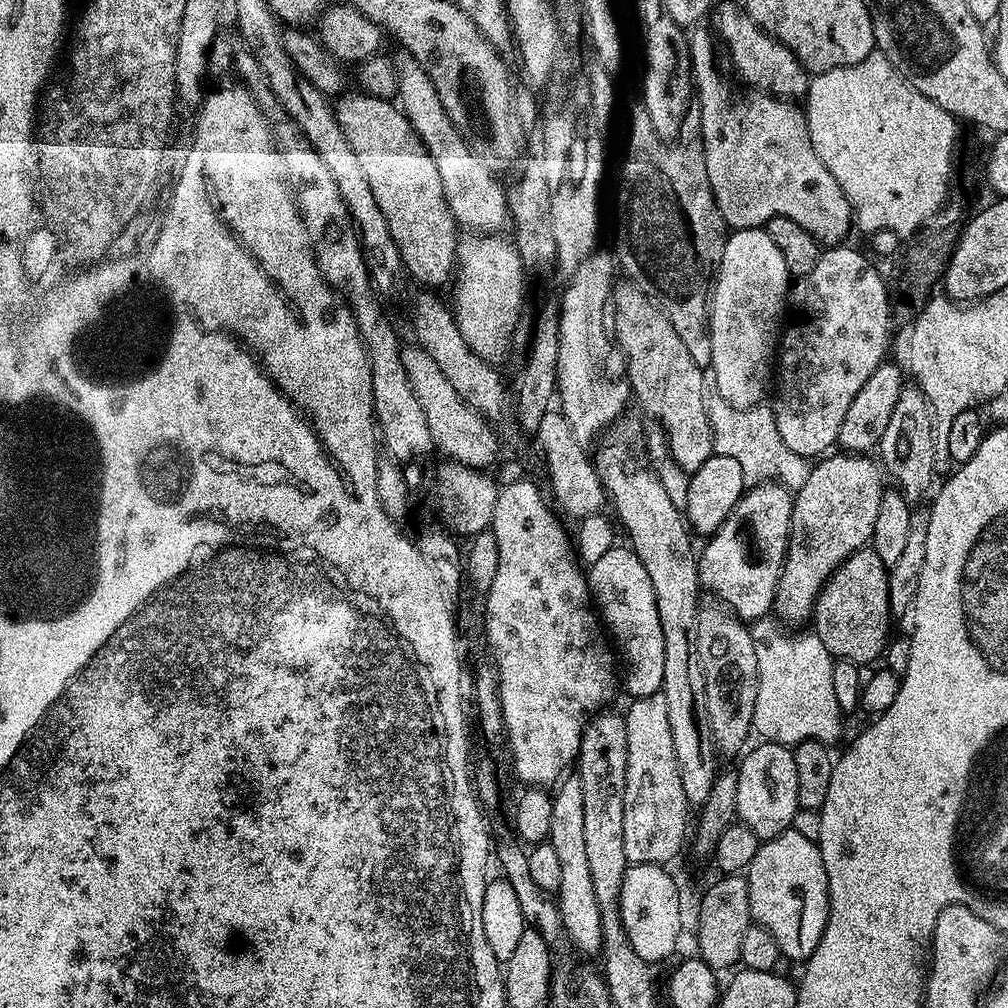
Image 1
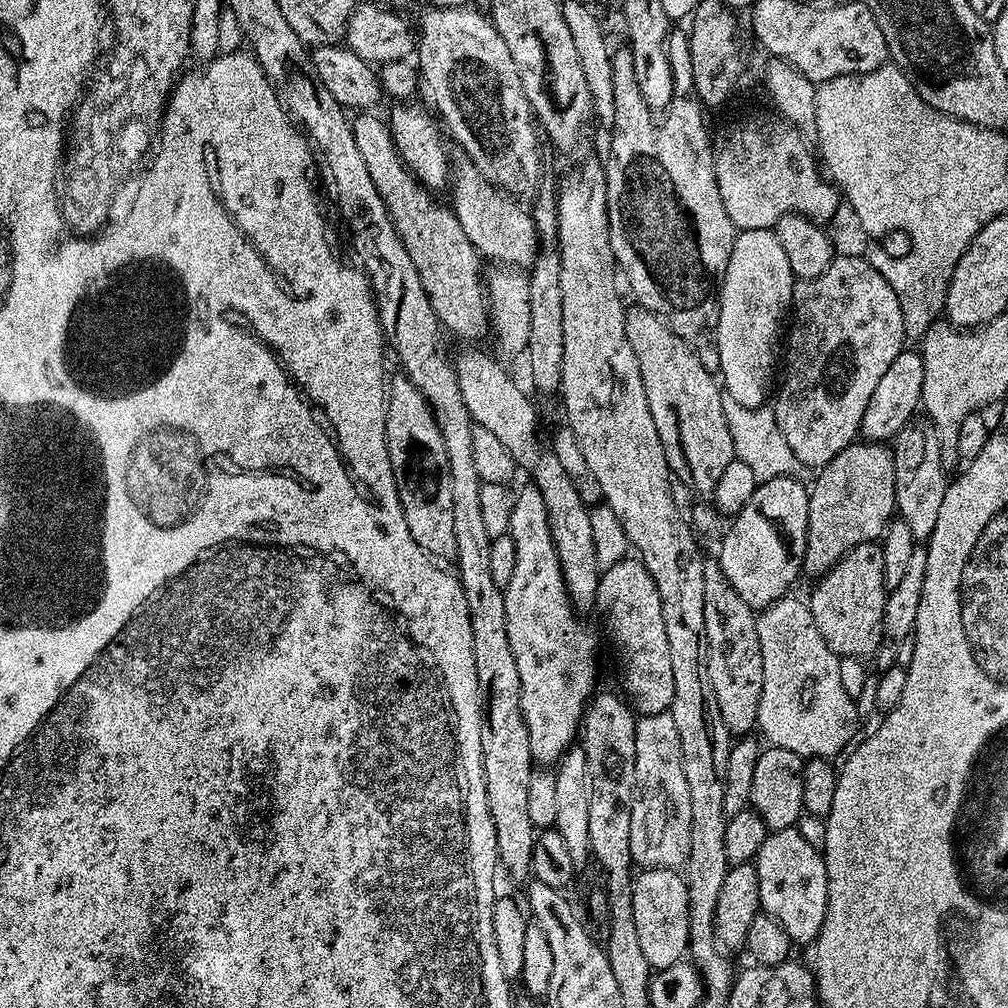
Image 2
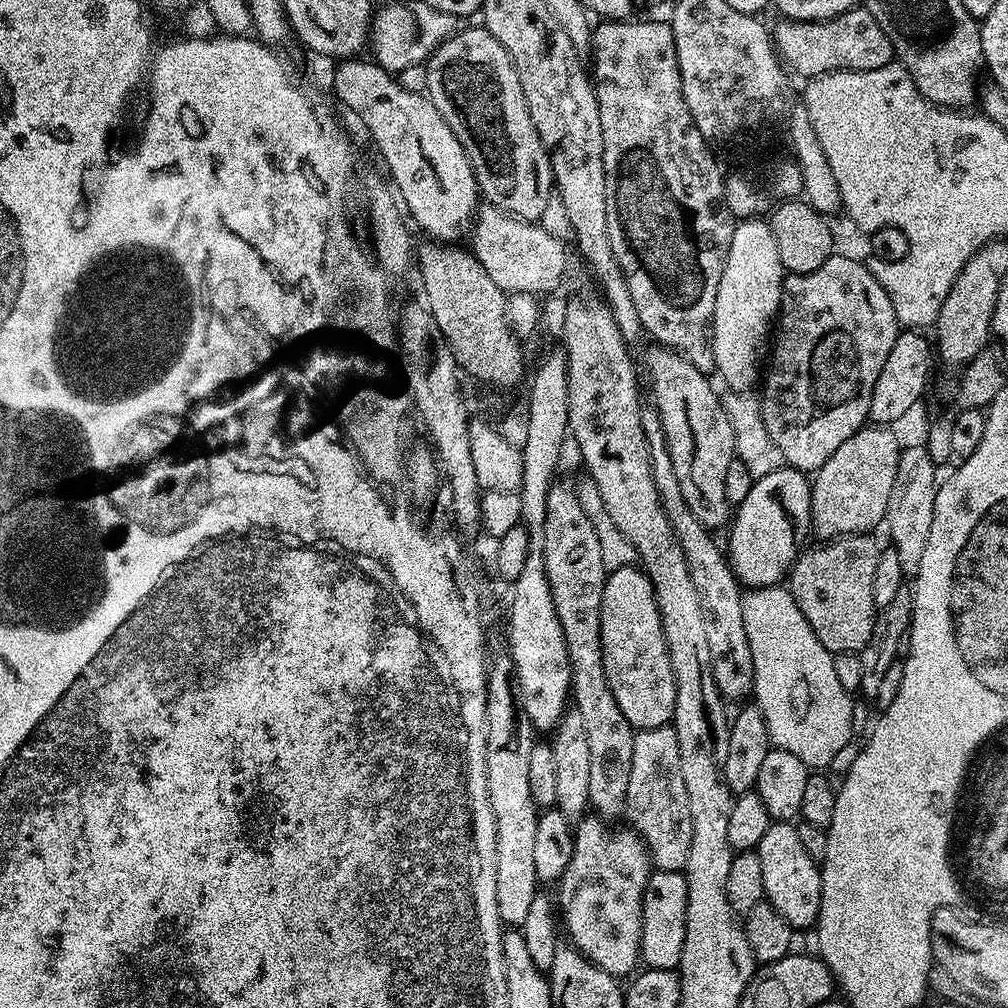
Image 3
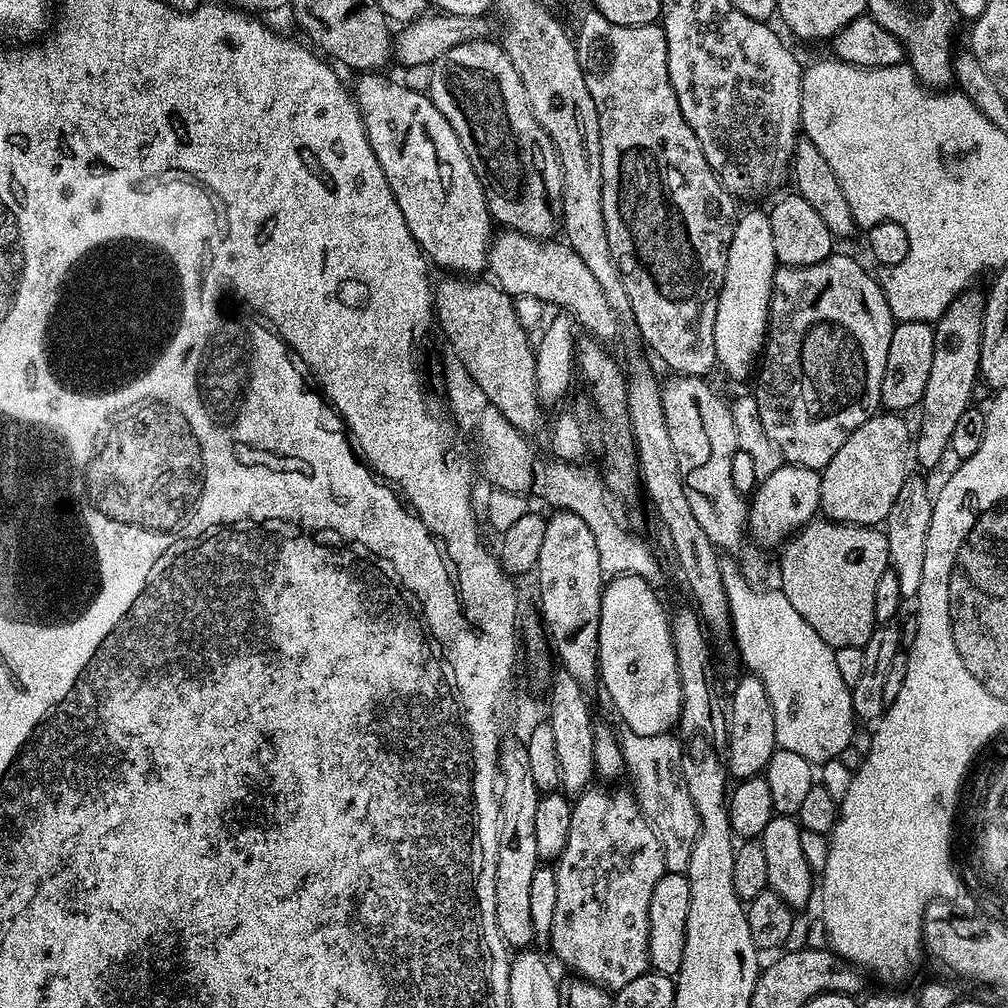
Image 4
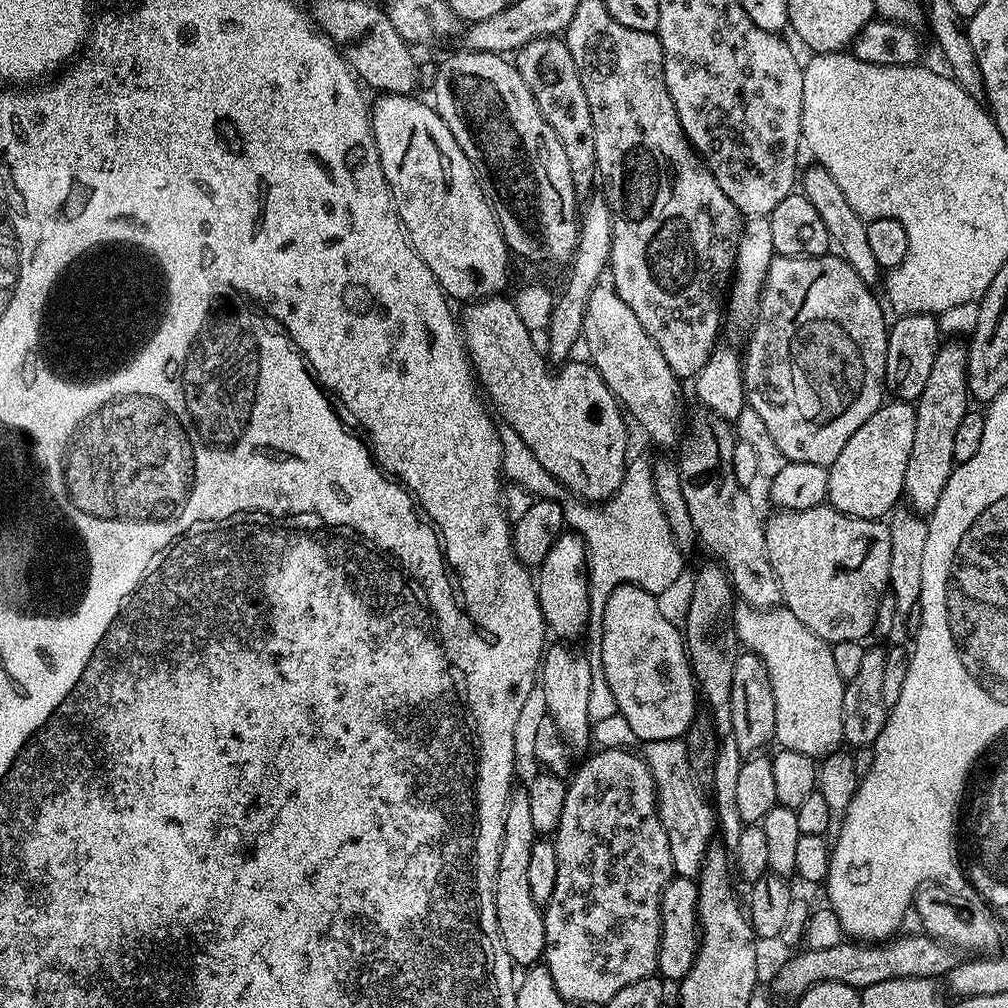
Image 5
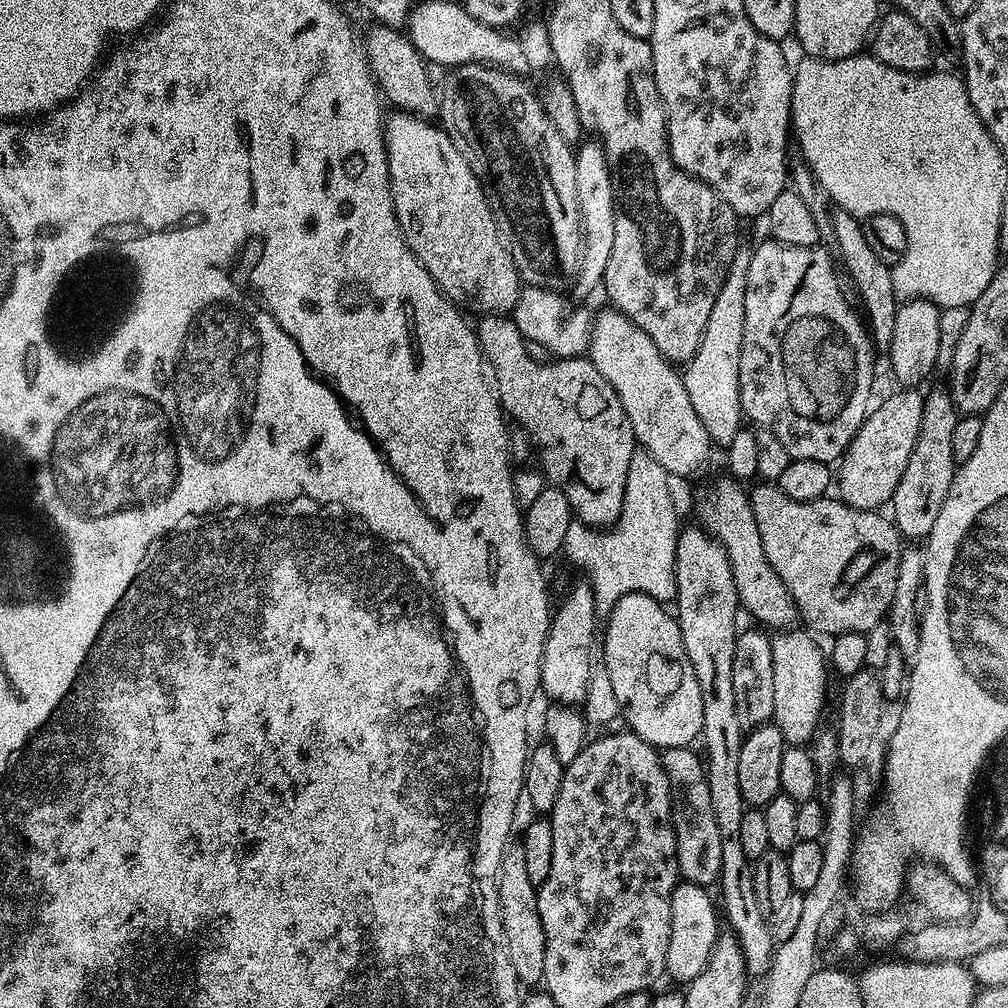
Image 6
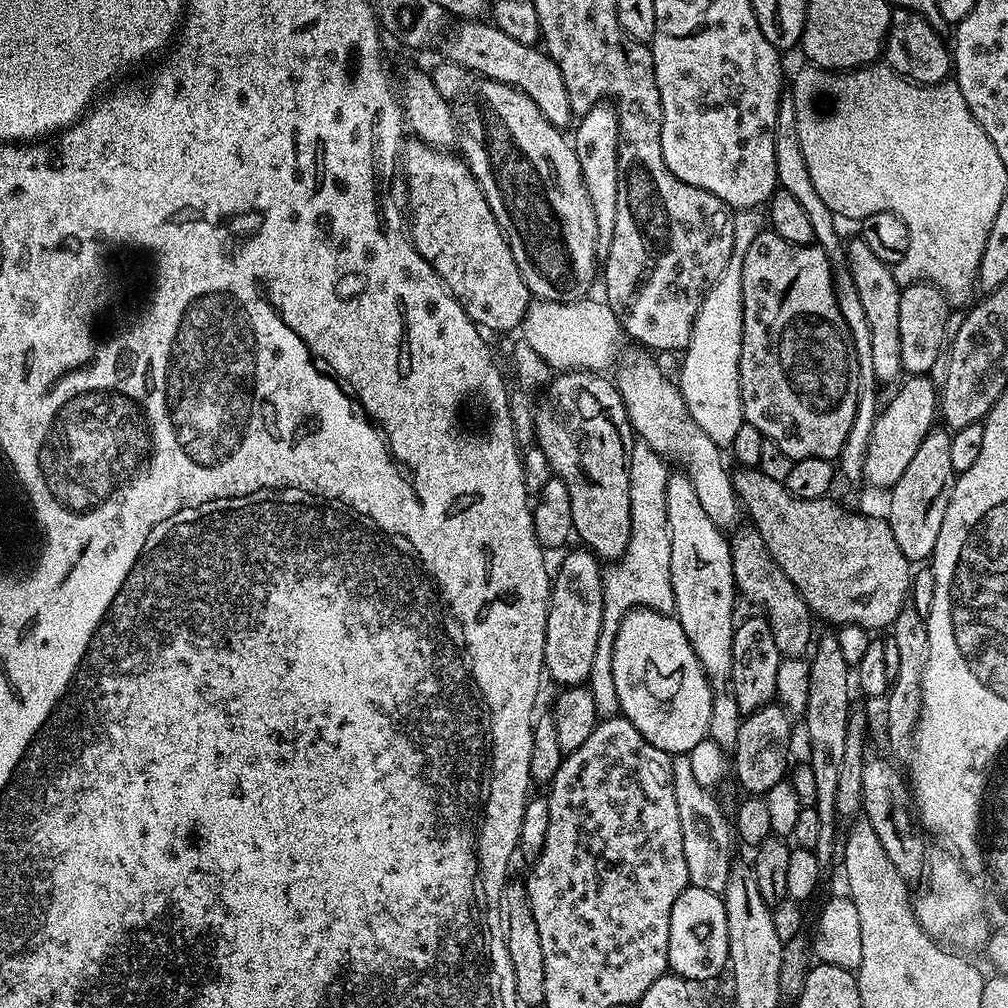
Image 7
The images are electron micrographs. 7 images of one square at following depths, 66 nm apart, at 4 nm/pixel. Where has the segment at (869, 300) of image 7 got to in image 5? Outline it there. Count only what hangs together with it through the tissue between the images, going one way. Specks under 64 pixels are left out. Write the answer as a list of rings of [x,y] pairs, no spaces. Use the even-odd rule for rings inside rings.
[[[815,162],[809,163],[809,165],[805,172],[803,169],[799,173],[799,191],[808,199],[810,206],[814,206],[815,212],[822,217],[822,222],[826,225],[828,239],[834,245],[839,256],[852,267],[854,274],[858,274],[858,278],[862,278],[862,282],[869,286],[875,285],[875,280],[881,279],[882,270],[878,266],[878,261],[874,259],[870,245],[868,245],[866,221],[858,215],[854,206],[850,206],[850,202],[846,202],[846,194],[842,194],[838,182],[834,182],[830,170],[826,170],[821,164]]]

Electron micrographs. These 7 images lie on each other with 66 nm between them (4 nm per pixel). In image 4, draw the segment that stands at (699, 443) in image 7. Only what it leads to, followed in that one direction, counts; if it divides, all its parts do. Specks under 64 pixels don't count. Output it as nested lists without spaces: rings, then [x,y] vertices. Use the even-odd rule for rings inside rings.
[[[501,231],[493,239],[488,250],[487,271],[492,272],[491,279],[499,288],[513,298],[528,297],[536,299],[544,306],[557,304],[560,310],[567,310],[574,317],[581,329],[585,328],[589,337],[600,342],[609,342],[618,333],[616,312],[606,302],[602,286],[590,274],[590,266],[578,258],[578,254],[568,247],[567,243],[555,244],[555,239],[536,240],[521,232]]]

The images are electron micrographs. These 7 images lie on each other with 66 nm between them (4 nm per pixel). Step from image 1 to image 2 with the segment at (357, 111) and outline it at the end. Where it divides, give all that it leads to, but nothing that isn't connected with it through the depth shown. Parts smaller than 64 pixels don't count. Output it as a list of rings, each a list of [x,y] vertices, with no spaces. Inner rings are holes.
[[[360,114],[352,120],[354,142],[358,142],[366,170],[370,170],[370,178],[398,230],[398,238],[402,238],[402,246],[406,254],[410,254],[410,262],[414,262],[414,270],[418,270],[422,290],[426,290],[426,298],[430,298],[430,306],[440,319],[441,329],[449,337],[457,336],[460,340],[487,337],[490,321],[486,280],[482,272],[480,276],[480,253],[470,238],[466,238],[466,230],[462,230],[451,207],[435,204],[431,198],[433,195],[408,171],[385,121],[372,115],[376,114]]]

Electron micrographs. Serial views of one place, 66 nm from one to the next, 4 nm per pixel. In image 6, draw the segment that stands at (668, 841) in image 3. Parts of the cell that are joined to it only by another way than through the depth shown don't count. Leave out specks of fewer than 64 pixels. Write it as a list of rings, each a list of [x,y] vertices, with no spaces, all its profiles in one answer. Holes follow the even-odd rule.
[[[691,747],[665,748],[660,761],[668,775],[668,781],[672,783],[672,829],[676,835],[676,853],[681,877],[689,884],[712,886],[719,881],[722,870],[722,838],[718,834],[718,822],[714,822],[714,810],[710,806],[710,786],[705,765],[701,757],[696,757],[692,751]]]

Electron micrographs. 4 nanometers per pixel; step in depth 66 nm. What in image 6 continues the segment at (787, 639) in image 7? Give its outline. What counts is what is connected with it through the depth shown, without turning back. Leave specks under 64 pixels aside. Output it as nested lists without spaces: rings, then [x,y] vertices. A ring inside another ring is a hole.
[[[735,479],[720,480],[713,490],[712,496],[704,496],[700,500],[700,520],[705,532],[712,536],[726,550],[726,558],[730,558],[730,570],[734,574],[734,586],[740,599],[741,609],[753,616],[757,625],[768,630],[788,630],[797,623],[798,613],[794,606],[794,598],[786,590],[782,578],[774,574],[774,566],[766,562],[766,550],[762,550],[762,538],[758,534],[758,522],[754,522],[754,510],[747,491],[743,492],[741,485]]]

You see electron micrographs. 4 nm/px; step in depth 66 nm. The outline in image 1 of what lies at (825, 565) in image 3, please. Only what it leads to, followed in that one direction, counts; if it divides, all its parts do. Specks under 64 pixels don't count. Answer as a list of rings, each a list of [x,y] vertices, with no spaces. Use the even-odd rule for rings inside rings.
[[[865,546],[857,550],[824,584],[824,589],[816,600],[814,633],[836,660],[849,660],[851,664],[865,666],[864,664],[872,664],[879,656],[881,659],[885,655],[890,643],[888,627],[894,621],[888,593],[889,571],[889,565],[878,558],[875,550],[871,546]]]

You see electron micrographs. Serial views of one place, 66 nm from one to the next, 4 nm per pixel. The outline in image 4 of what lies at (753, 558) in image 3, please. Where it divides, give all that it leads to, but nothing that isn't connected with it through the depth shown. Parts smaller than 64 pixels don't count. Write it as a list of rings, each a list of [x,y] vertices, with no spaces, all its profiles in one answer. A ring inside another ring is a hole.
[[[784,463],[781,468],[774,470],[764,480],[757,483],[750,496],[748,506],[748,530],[747,535],[757,540],[757,545],[765,544],[766,547],[775,549],[783,545],[784,541],[792,535],[793,532],[801,529],[808,524],[817,513],[820,512],[820,472],[815,468],[798,466],[797,464]]]

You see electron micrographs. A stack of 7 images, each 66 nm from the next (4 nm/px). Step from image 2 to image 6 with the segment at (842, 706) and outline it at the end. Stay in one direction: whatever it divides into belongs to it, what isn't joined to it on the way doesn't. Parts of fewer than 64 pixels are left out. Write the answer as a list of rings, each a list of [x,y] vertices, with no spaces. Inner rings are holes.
[[[784,630],[772,639],[774,650],[774,723],[792,746],[809,743],[819,729],[826,698],[828,662],[809,633]]]

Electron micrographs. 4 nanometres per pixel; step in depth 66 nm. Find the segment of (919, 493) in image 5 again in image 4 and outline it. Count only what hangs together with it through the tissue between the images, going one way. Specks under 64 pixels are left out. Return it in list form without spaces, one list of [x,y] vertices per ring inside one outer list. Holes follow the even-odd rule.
[[[976,286],[969,287],[967,292],[960,292],[954,302],[950,302],[948,309],[941,314],[939,320],[935,321],[932,333],[934,334],[934,362],[930,362],[930,374],[926,377],[926,390],[922,394],[918,405],[920,412],[920,433],[914,436],[914,460],[924,468],[932,468],[944,452],[949,451],[948,443],[950,434],[954,434],[954,426],[961,414],[973,403],[972,391],[978,385],[980,374],[980,343],[982,342],[982,322],[984,321],[984,301],[986,299],[983,291],[979,292]]]

